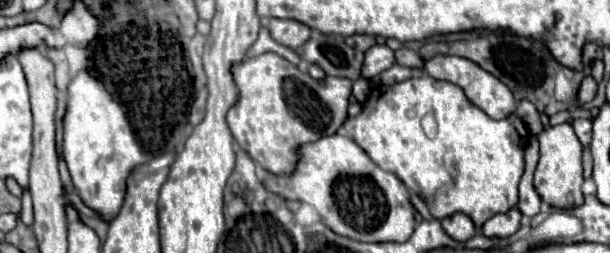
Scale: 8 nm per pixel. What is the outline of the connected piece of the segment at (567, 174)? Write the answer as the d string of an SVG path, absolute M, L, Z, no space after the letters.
M564 122L542 130L538 136L540 142L540 162L534 174L534 188L544 202L558 208L574 208L584 202L582 196L582 144L574 134L572 124Z

